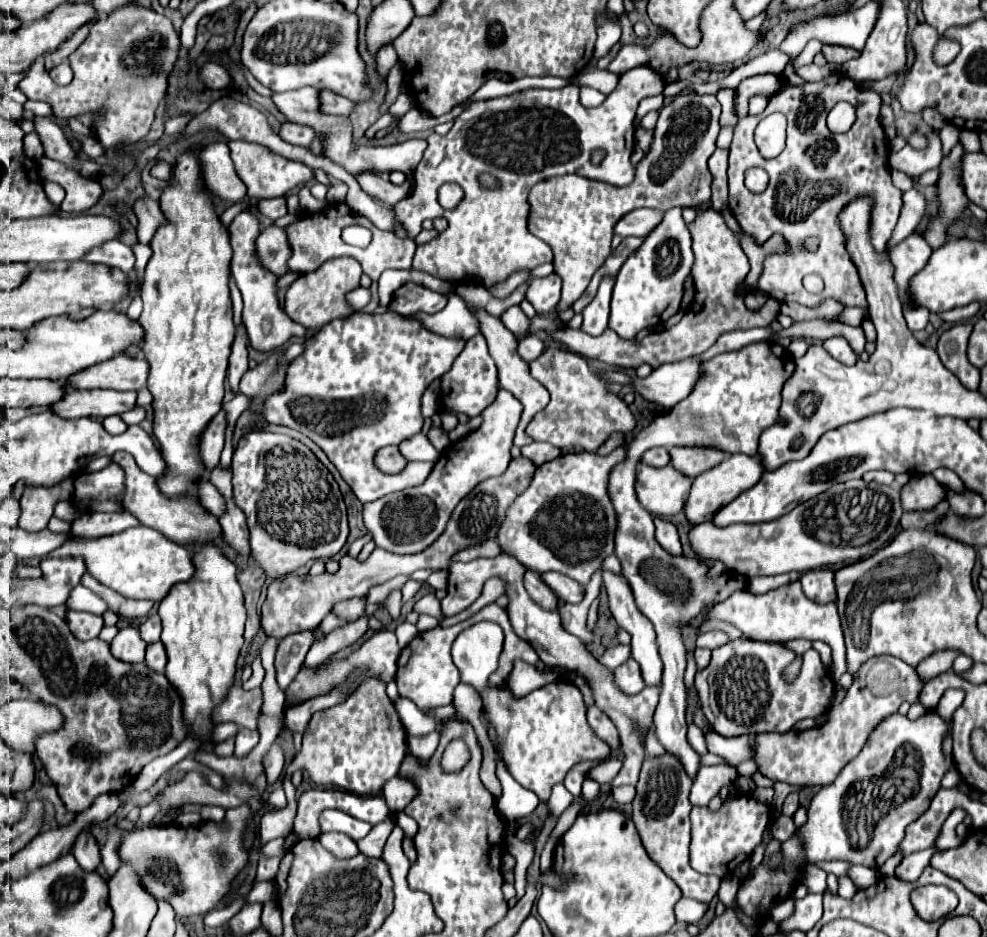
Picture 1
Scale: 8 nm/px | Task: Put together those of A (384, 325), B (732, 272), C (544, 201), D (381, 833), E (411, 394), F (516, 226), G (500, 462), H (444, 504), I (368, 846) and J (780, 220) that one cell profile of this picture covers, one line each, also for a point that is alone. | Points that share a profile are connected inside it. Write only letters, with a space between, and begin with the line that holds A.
A E
B
C
D I
F
G H
J

